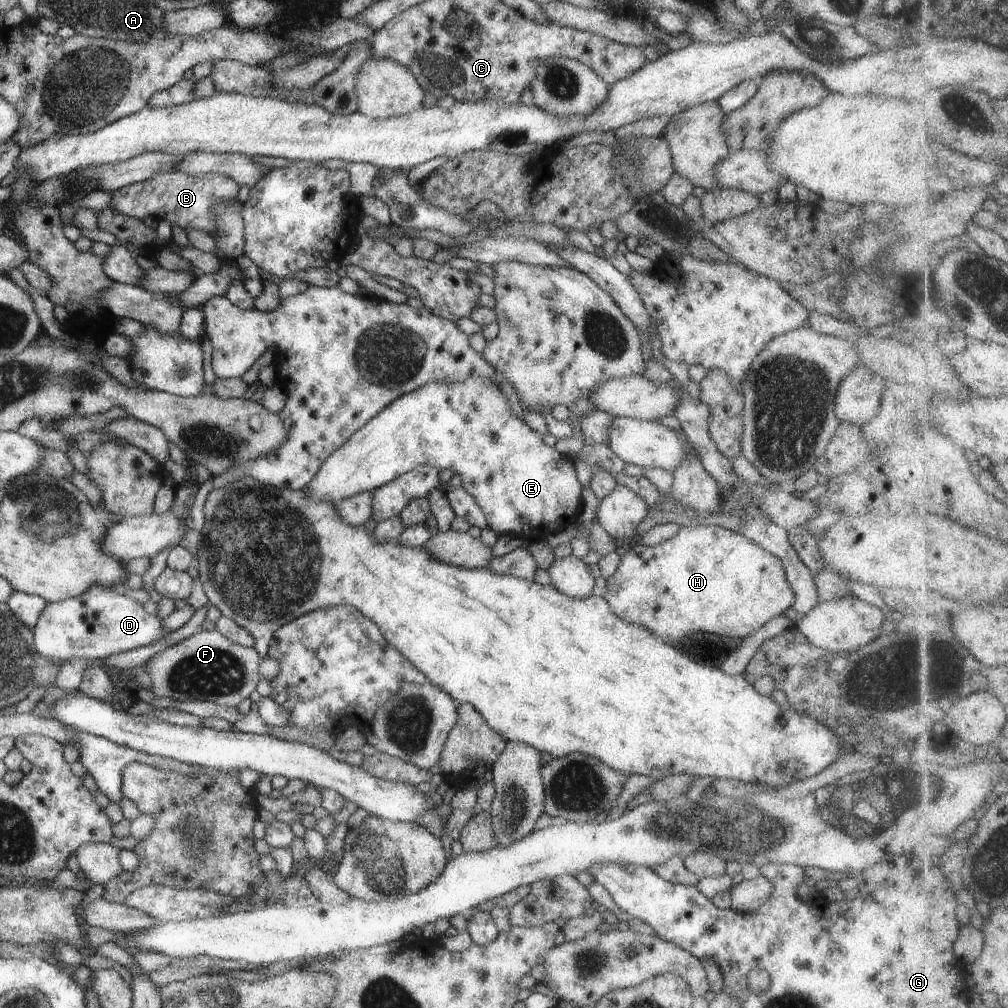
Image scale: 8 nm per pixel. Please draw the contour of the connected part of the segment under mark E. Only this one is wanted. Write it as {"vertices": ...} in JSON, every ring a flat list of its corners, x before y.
{"vertices":[[470,377,464,383,431,383,422,389,410,391,409,394,403,395,400,399,392,402,386,409,383,409,375,418,372,418,365,426,362,426,341,448,338,448,326,461,321,465,318,473,306,484,303,489,307,498,313,502,326,502,338,504,346,498,358,495,359,493,374,491,376,488,386,485,388,482,395,480,398,476,409,472,412,468,419,465,429,465,437,467,440,470,450,468,454,474,459,475,463,481,463,488,477,501,482,512,487,519,487,524,491,527,496,535,512,535,513,533,526,541,532,538,543,538,555,534,558,528,566,528,569,524,577,524,581,514,581,503,583,502,583,487,577,478,576,468,572,465,572,459,566,455,560,454,554,447,544,444,543,436,536,430,532,430,523,420,516,418,510,410,506,398,502,395,498,384,492,385,479,377]]}

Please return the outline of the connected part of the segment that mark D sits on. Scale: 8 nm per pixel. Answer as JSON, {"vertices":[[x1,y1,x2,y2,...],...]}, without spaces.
{"vertices":[[97,584,75,598,47,603,33,630,37,654,52,663,68,661,75,657,90,662,106,659,122,652,146,647,170,634,164,628,163,620,148,614,143,604,124,596,121,589,104,589]]}

